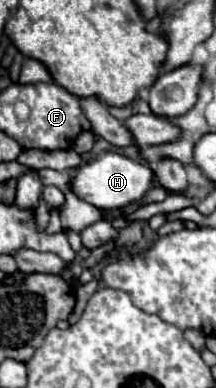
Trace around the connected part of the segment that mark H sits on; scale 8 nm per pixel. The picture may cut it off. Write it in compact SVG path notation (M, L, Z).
M108 151L94 159L92 163L84 163L78 167L78 175L72 181L72 191L88 201L90 205L98 209L120 209L126 205L140 205L144 201L144 195L156 187L156 175L152 173L150 167L124 157L120 153Z

